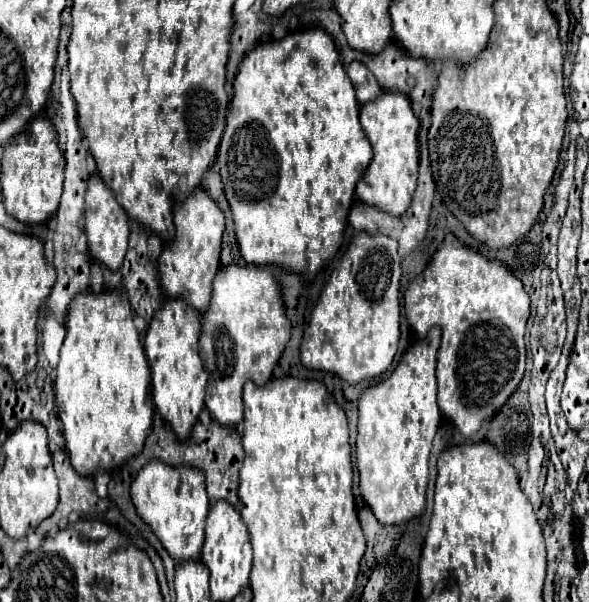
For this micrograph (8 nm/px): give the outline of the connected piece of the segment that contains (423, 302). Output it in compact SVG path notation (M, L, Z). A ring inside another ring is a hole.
M448 237L428 267L404 291L404 311L420 339L430 327L442 329L438 349L438 405L464 437L494 417L516 391L526 365L524 331L530 297L522 281L500 261L490 261Z

